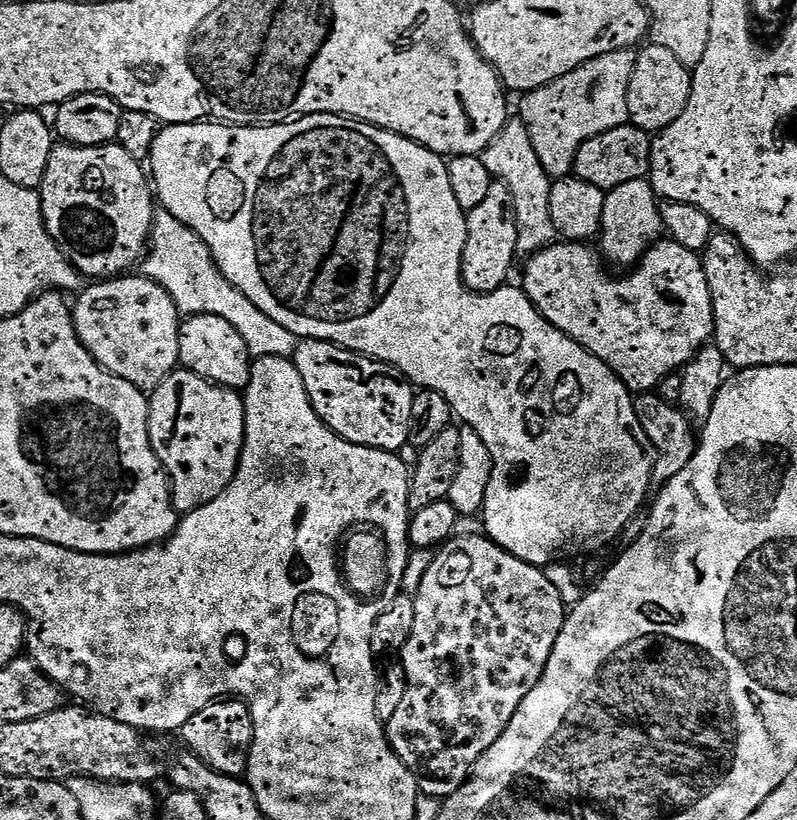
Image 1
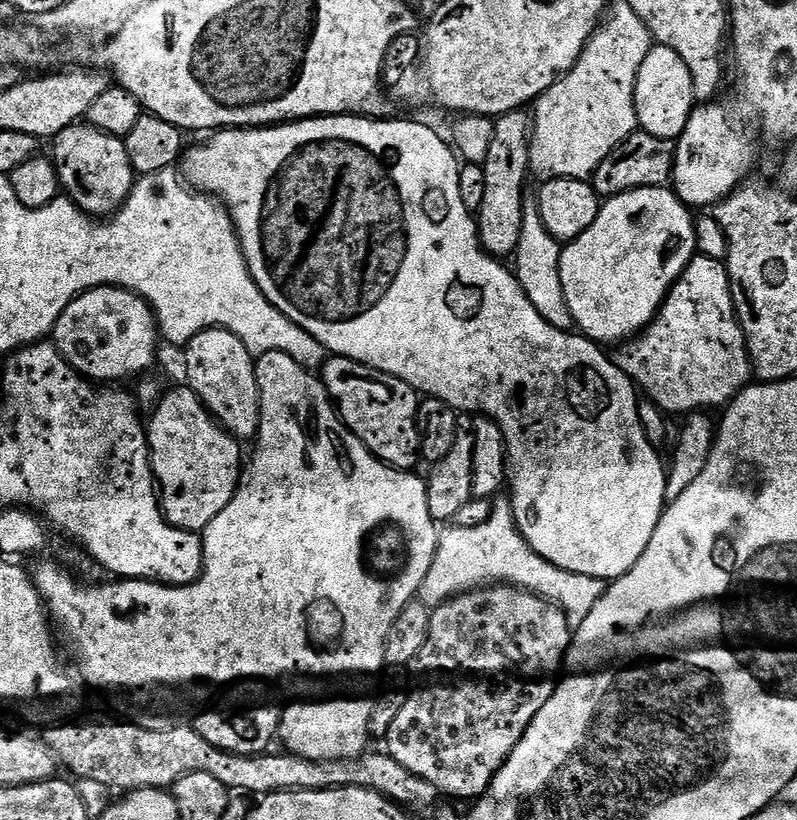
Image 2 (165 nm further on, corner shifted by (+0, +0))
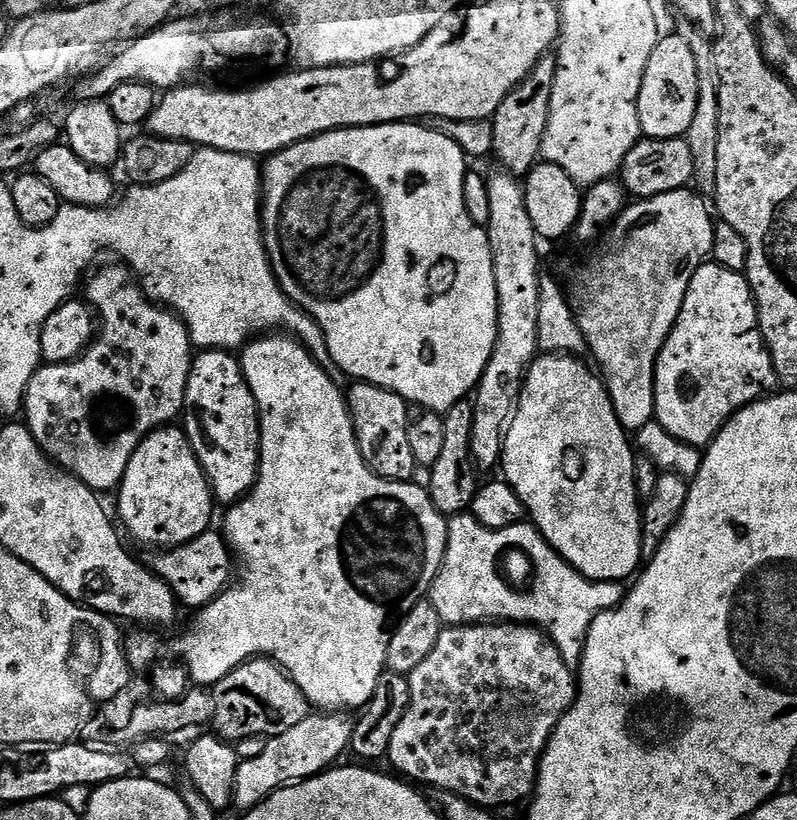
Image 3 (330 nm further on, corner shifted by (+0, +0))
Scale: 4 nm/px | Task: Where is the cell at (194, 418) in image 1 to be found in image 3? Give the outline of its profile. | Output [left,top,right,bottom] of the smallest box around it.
[118,427,214,550]

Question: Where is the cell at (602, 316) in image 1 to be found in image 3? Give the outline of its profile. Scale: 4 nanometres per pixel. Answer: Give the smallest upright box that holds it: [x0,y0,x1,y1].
[655,262,777,450]

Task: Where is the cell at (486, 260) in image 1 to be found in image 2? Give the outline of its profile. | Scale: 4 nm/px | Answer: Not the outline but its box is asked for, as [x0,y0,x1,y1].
[475,111,530,258]

